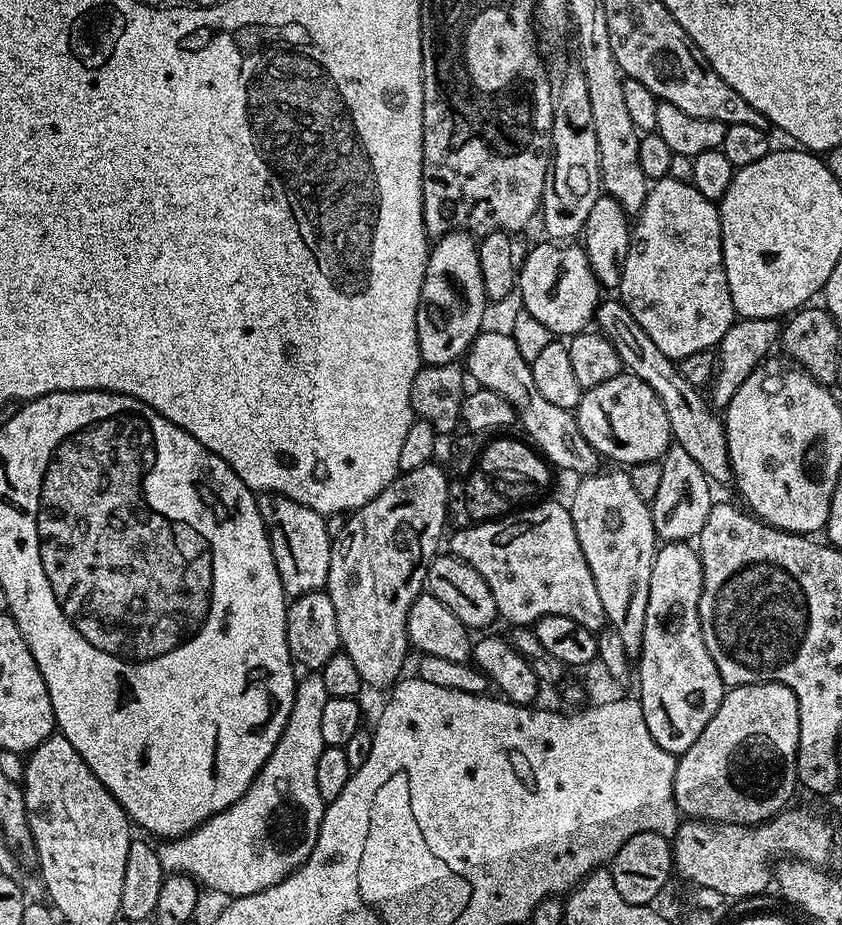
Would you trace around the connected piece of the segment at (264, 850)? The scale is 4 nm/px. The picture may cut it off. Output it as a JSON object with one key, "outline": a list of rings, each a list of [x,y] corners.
{"outline":[[[308,674],[296,685],[296,697],[288,725],[272,757],[264,764],[263,770],[252,784],[252,789],[234,806],[211,816],[196,829],[194,834],[179,837],[178,842],[160,852],[160,861],[165,870],[181,876],[193,877],[197,885],[221,892],[227,898],[258,894],[270,886],[280,884],[293,871],[301,868],[318,842],[320,823],[324,817],[326,801],[318,794],[318,758],[322,758],[326,747],[322,738],[322,709],[330,699],[326,682],[319,674]]]}

